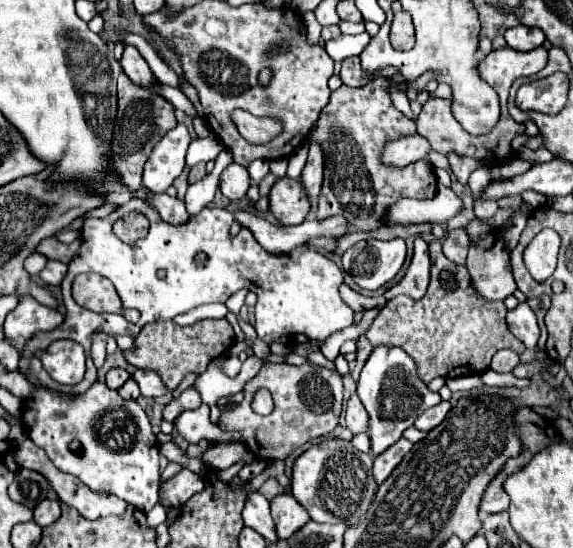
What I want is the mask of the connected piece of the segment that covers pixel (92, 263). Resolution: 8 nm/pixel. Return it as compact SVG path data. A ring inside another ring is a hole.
M139 198L131 200L129 204L117 208L105 218L87 218L81 230L83 244L75 256L75 260L69 264L69 272L61 284L63 292L63 304L65 304L65 320L49 332L37 332L23 348L23 358L29 360L29 370L37 376L43 386L61 390L61 392L73 392L81 394L87 392L89 386L97 382L97 370L93 366L91 358L91 342L93 336L107 334L107 336L137 336L141 328L147 322L157 320L173 320L177 314L185 314L195 308L187 308L189 304L215 304L225 302L233 292L239 288L246 288L255 292L257 304L255 311L255 330L257 336L265 344L281 342L281 344L301 344L311 340L325 340L333 332L343 330L353 324L353 310L341 300L339 286L343 284L343 274L339 266L321 254L319 250L299 246L291 250L289 254L275 256L265 252L255 236L249 232L249 228L243 228L241 234L231 236L229 226L233 222L233 216L227 210L219 208L205 208L195 218L191 218L185 224L173 226L159 218L159 214L151 208L147 208ZM129 212L143 212L149 222L149 236L139 240L133 248L123 244L113 234L113 224L123 218ZM197 252L207 252L209 262L203 268L197 268L193 258ZM165 268L167 276L163 280L157 278L157 270ZM81 272L97 272L105 278L109 278L121 298L123 308L137 308L141 312L141 320L137 324L131 324L125 320L123 314L97 314L91 310L81 308L71 298L71 282ZM59 338L71 338L75 342L85 342L85 354L87 354L87 376L75 384L75 386L61 386L57 384L41 366L39 358L35 356L35 350L43 350L49 346L49 342Z

